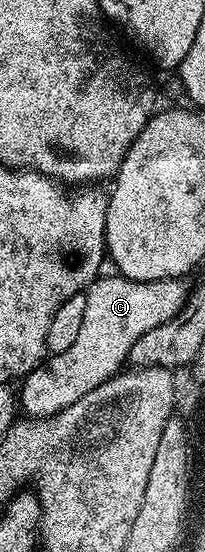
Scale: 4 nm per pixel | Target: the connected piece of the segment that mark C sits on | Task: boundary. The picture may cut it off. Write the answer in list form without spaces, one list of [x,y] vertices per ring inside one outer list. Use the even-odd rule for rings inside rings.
[[[120,274],[108,279],[96,278],[85,292],[87,300],[83,303],[83,316],[79,319],[79,328],[76,329],[71,344],[60,355],[52,354],[42,365],[34,367],[22,380],[23,388],[18,388],[17,391],[17,403],[22,414],[32,419],[45,419],[48,415],[61,413],[61,409],[69,409],[73,401],[85,397],[85,393],[97,389],[97,385],[101,385],[106,379],[120,374],[125,367],[123,362],[126,364],[130,360],[133,345],[137,345],[137,341],[151,329],[165,325],[165,321],[172,319],[182,309],[189,294],[189,287],[185,284],[183,279],[138,283],[125,279]]]

